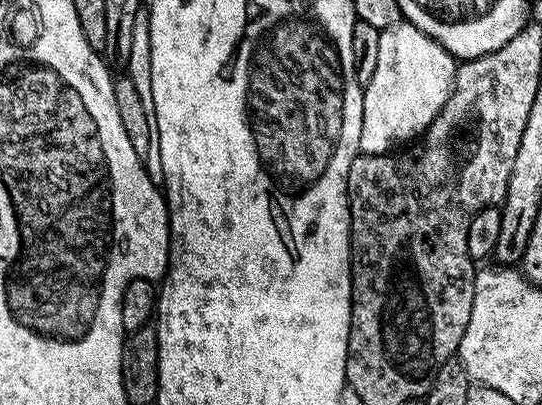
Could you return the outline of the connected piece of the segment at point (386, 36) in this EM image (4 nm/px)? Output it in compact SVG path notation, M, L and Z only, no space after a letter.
M401 20L380 32L378 64L363 87L361 154L387 154L419 139L442 112L456 82L457 59L426 32Z

